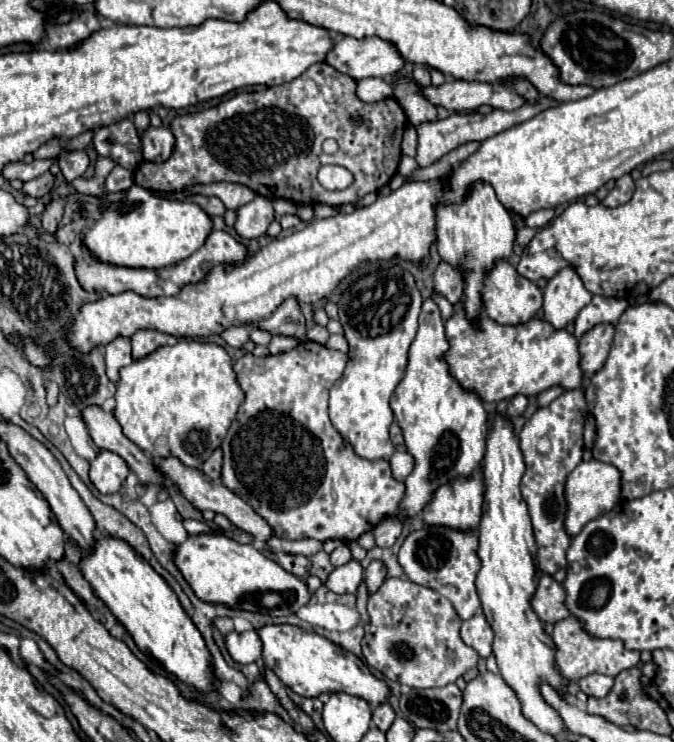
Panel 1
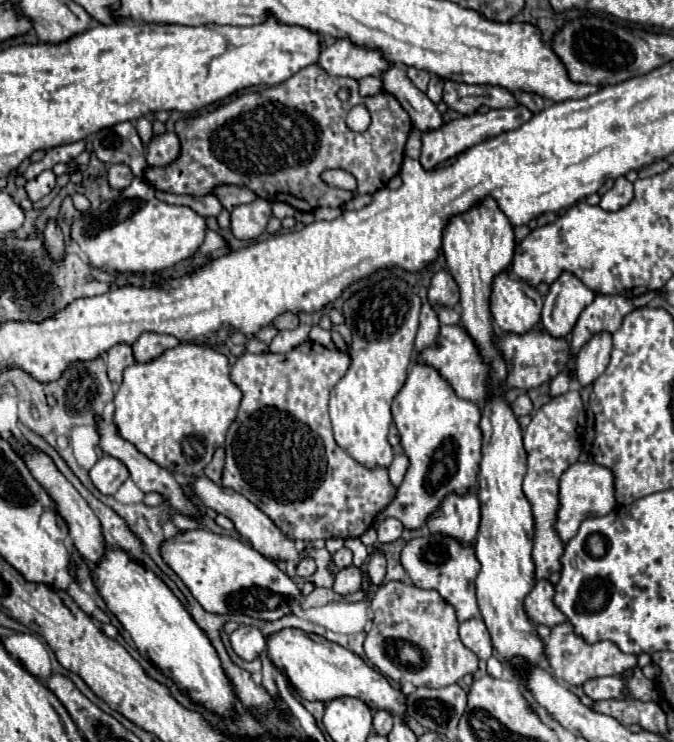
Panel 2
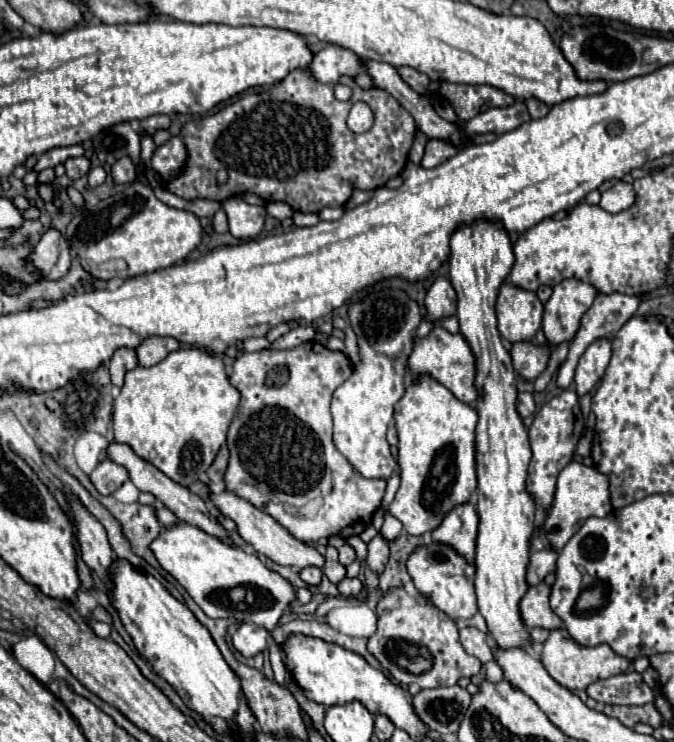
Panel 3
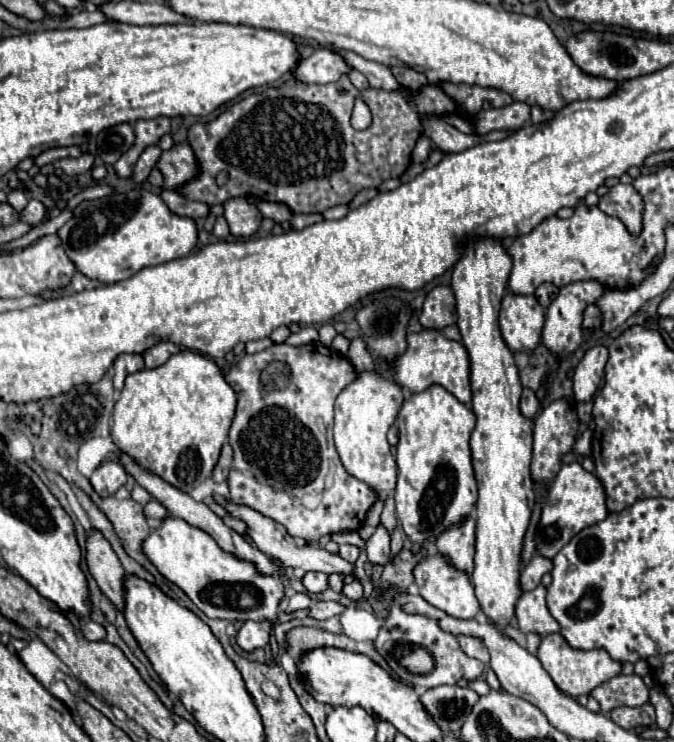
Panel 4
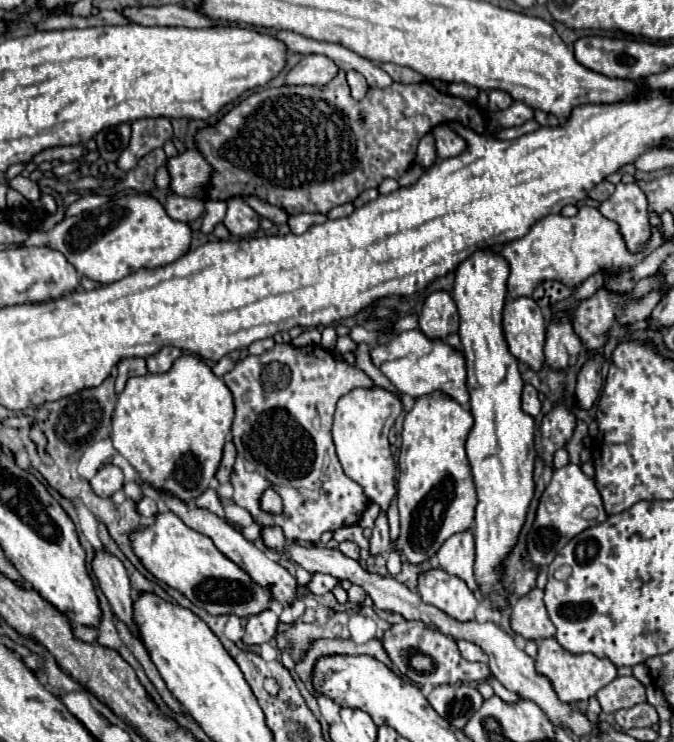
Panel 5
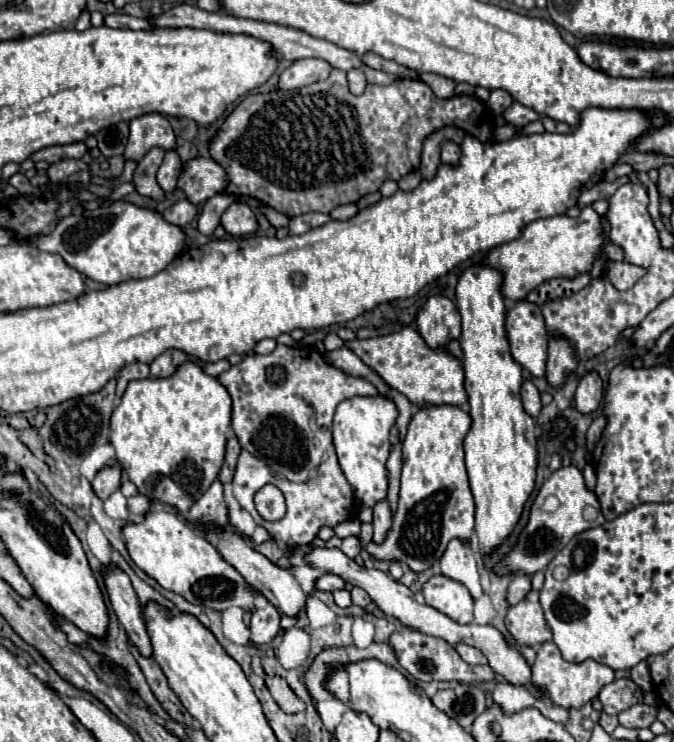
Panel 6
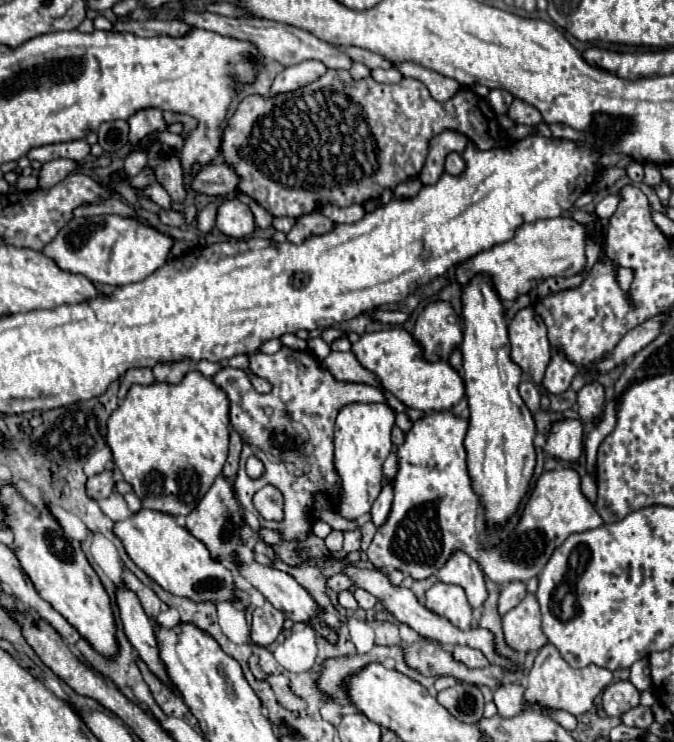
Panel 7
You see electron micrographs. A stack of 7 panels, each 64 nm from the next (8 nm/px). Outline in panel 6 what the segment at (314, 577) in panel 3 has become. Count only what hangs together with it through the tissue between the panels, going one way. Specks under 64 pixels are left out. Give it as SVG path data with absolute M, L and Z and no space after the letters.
M322 574L318 580L316 580L316 590L322 590L322 592L334 592L334 590L340 590L344 588L344 580L340 576L334 576L334 574Z

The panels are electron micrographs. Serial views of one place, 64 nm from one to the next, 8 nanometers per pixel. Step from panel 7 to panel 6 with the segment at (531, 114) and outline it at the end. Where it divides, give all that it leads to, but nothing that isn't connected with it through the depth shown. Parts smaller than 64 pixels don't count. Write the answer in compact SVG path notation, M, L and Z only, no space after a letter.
M514 102L514 104L504 112L504 120L506 120L506 124L516 126L516 128L520 128L520 126L532 122L532 120L538 120L538 118L540 118L540 116L538 116L532 108L526 108L526 106L518 104L518 102Z

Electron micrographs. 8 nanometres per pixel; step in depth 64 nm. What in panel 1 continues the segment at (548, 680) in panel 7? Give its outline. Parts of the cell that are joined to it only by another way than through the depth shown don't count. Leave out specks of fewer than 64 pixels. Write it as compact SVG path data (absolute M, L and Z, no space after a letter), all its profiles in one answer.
M568 616L560 622L556 622L552 638L556 642L556 664L560 668L560 674L566 680L576 682L582 676L588 676L592 672L616 676L618 672L634 668L640 662L640 652L632 652L632 650L624 648L622 640L610 640L610 638L602 640L602 638L588 636L588 632L584 632L584 626L580 624L580 620L576 620L576 616Z

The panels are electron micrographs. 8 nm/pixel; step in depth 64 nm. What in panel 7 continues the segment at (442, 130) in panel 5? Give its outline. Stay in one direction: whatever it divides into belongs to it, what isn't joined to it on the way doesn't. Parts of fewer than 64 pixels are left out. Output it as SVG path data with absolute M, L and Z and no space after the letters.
M450 152L450 154L446 156L446 172L452 174L452 176L456 176L456 174L460 174L462 170L464 170L464 160L462 160L462 156L460 156L458 152Z

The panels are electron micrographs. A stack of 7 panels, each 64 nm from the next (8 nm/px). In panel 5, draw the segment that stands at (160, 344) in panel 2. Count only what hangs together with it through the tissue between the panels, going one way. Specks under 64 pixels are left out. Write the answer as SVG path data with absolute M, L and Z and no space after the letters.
M164 346L160 352L156 352L156 354L152 354L152 356L146 358L148 372L156 372L156 374L158 372L168 372L170 366L172 366L172 362L176 358L180 358L180 356L182 356L180 348L176 348L176 346Z

